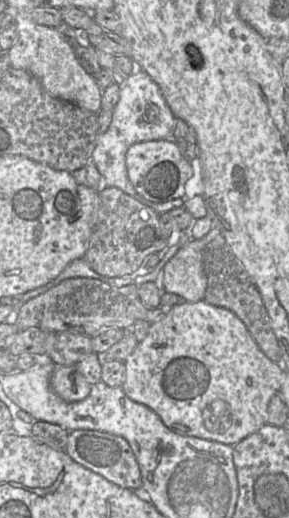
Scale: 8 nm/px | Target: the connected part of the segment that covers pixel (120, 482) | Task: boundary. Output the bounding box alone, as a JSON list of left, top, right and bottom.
[65,430,141,492]

